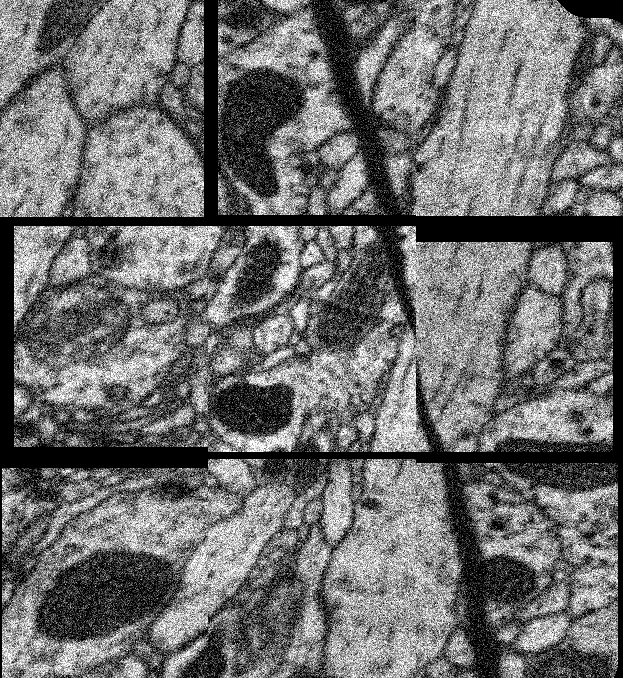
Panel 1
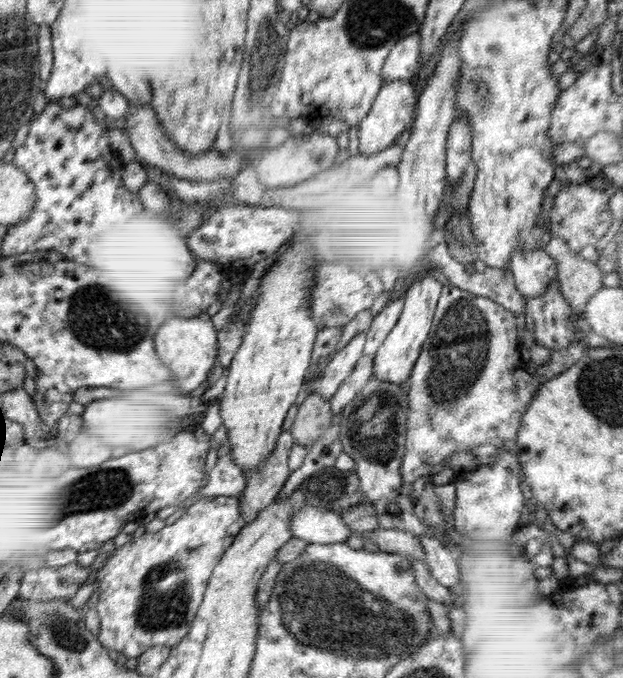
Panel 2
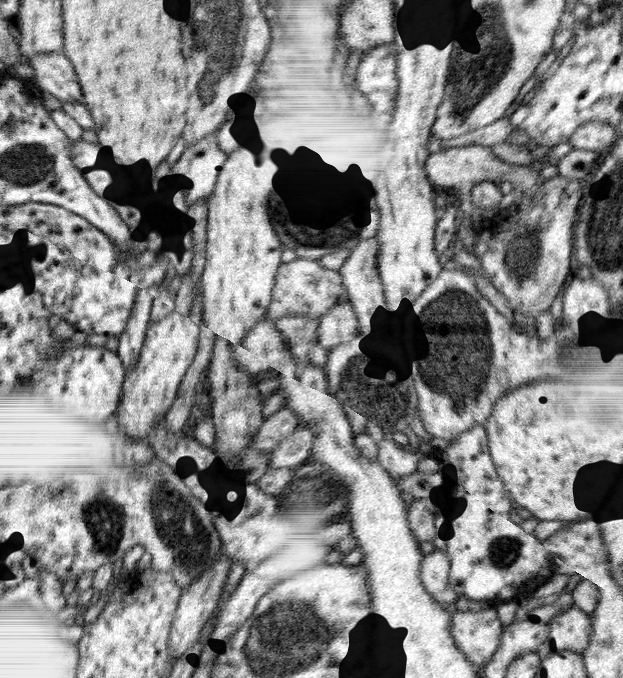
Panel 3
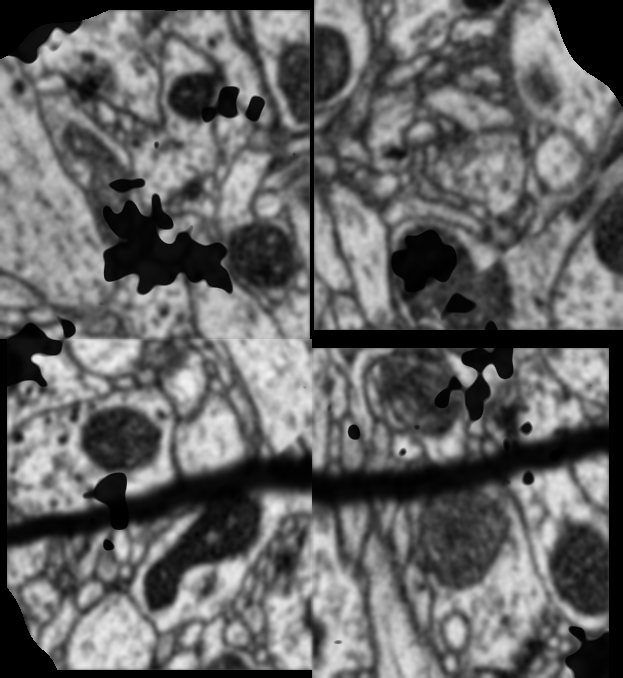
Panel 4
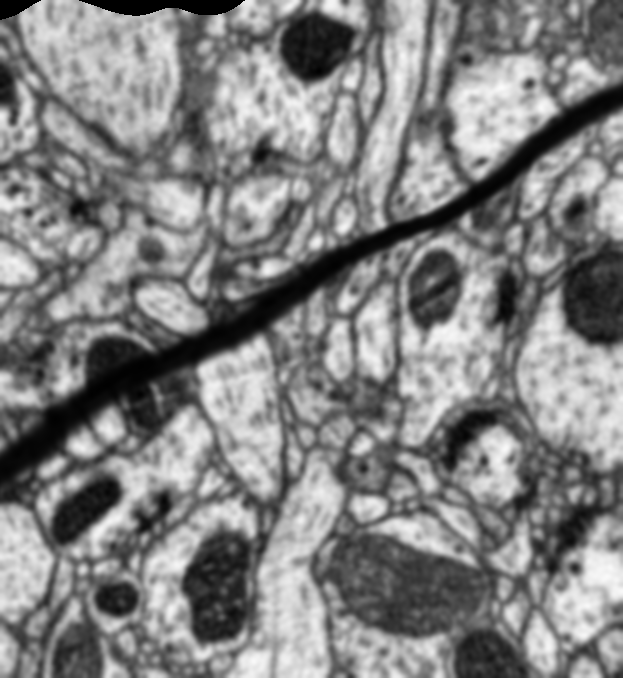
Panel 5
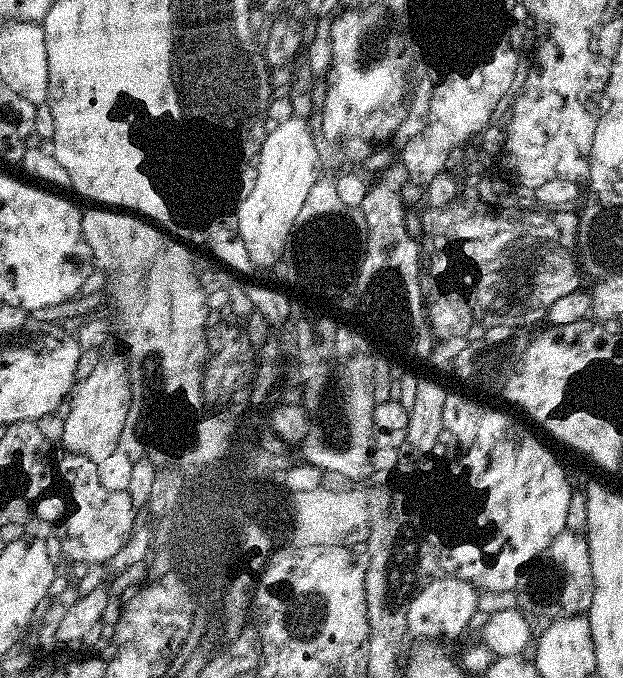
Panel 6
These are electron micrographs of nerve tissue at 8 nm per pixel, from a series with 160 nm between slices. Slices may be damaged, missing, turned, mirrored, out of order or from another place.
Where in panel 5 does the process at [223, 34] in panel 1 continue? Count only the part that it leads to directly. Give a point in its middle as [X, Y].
[613, 649]

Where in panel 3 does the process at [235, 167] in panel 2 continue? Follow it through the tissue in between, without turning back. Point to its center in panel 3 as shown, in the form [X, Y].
[53, 74]

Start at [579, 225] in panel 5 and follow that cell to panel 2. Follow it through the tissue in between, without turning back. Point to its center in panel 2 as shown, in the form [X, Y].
[579, 280]

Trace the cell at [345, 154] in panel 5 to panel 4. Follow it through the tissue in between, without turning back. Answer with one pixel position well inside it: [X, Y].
[261, 255]

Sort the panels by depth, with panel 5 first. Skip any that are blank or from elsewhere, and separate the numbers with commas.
5, 2, 4, 3, 6, 1

